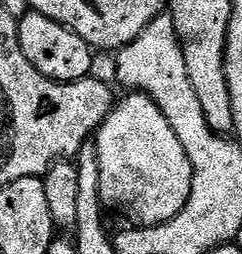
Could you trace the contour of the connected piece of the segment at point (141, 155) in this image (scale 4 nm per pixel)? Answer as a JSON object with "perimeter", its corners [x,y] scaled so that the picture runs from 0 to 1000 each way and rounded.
{"perimeter":[[[525,366],[517,374],[525,378],[517,378],[496,406],[488,394],[488,402],[463,417],[455,445],[442,449],[442,469],[409,496],[401,520],[409,646],[417,650],[417,744],[409,756],[417,760],[430,803],[438,803],[455,827],[463,815],[467,827],[496,831],[496,839],[529,862],[529,882],[583,894],[645,894],[682,870],[698,870],[715,854],[731,854],[731,839],[748,839],[748,823],[764,823],[764,791],[781,791],[781,760],[798,728],[798,665],[789,661],[781,618],[748,571],[748,555],[731,555],[731,524],[715,524],[698,476],[682,476],[682,453],[665,445],[665,429],[653,425],[649,409],[636,406],[620,378],[595,366]]]}

